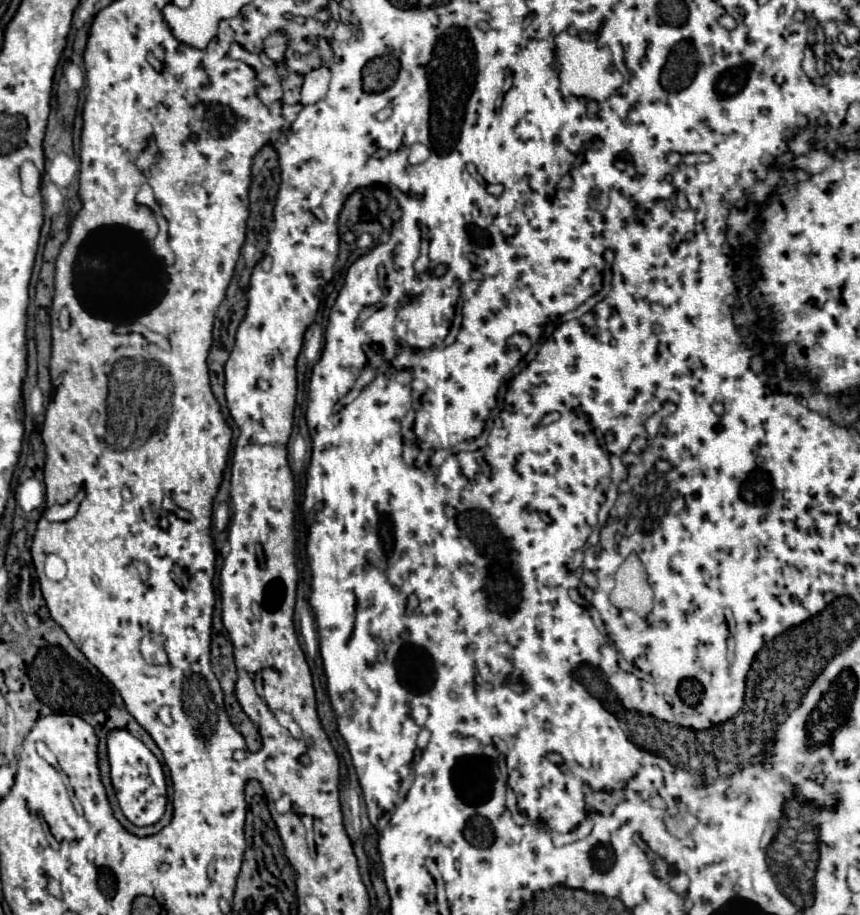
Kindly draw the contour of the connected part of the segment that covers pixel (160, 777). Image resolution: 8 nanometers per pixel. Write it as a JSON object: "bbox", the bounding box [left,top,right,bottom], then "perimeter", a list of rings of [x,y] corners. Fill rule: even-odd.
{"bbox":[106,729,166,827],"perimeter":[[[114,729],[106,735],[110,781],[118,799],[118,805],[126,819],[138,827],[156,823],[166,809],[166,777],[160,761],[150,753],[150,749],[128,731]]]}

